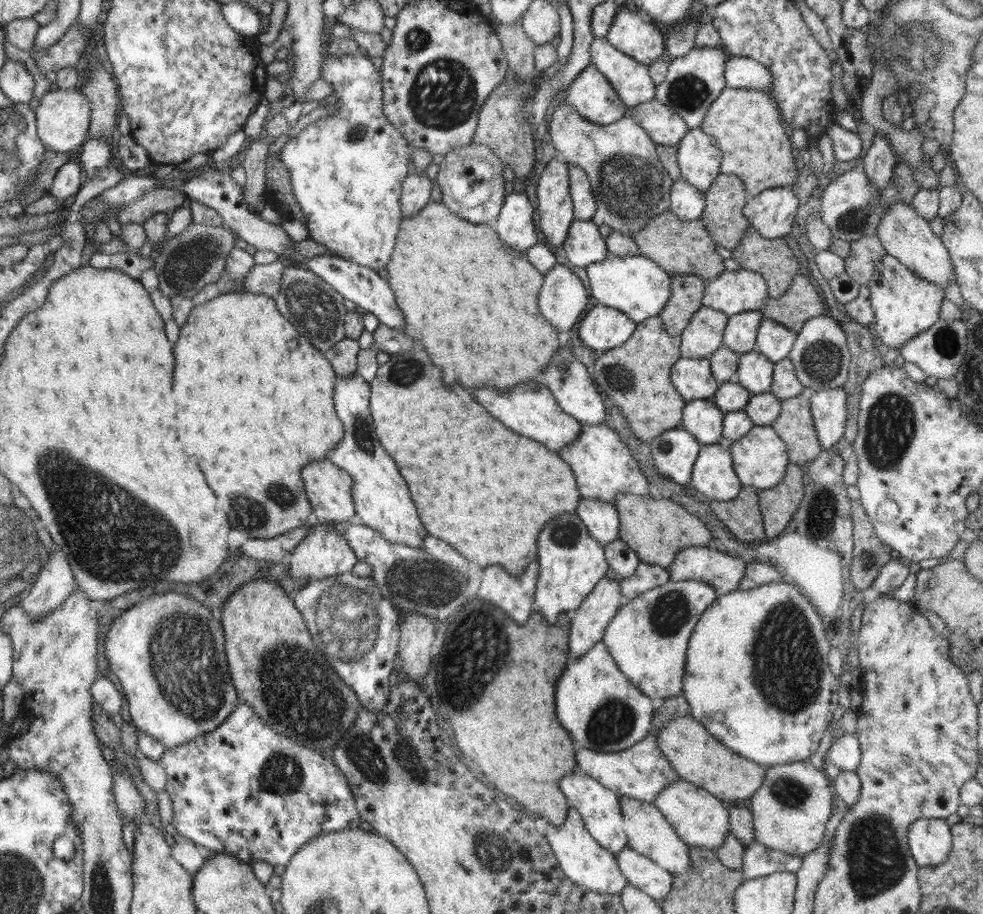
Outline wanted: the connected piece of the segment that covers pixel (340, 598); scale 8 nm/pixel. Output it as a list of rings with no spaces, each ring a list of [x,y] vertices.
[[[351,572],[301,585],[293,604],[302,614],[314,645],[340,678],[355,689],[361,706],[368,712],[382,712],[389,700],[388,678],[399,651],[399,622],[403,612],[382,596],[371,576],[360,578]]]

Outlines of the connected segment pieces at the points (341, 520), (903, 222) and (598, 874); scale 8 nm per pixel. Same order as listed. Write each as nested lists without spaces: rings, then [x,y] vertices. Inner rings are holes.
[[[322,459],[305,464],[301,468],[301,477],[304,481],[304,490],[309,498],[312,510],[317,516],[318,523],[334,523],[341,525],[356,521],[356,511],[353,501],[352,477],[331,460]]]
[[[900,200],[890,206],[887,213],[881,218],[881,222],[882,224],[878,224],[876,236],[878,236],[887,254],[897,258],[913,273],[933,282],[944,292],[948,282],[955,279],[955,268],[948,249],[931,230],[929,221],[922,218],[911,205]]]
[[[575,808],[568,809],[568,816],[560,826],[549,823],[545,837],[557,858],[559,867],[572,882],[598,894],[620,894],[621,890],[628,885],[628,881],[617,865],[616,855],[599,846],[592,838]]]

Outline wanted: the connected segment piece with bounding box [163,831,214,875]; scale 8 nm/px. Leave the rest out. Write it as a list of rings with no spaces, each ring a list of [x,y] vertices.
[[[164,831],[163,835],[170,845],[174,860],[181,864],[191,875],[196,874],[206,860],[214,858],[214,854],[206,850],[206,847],[188,840],[177,832],[170,834],[170,832]]]

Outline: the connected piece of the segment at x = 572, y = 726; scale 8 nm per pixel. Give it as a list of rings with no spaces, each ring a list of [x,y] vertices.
[[[604,642],[592,645],[581,657],[569,662],[557,680],[556,716],[580,747],[602,754],[629,749],[649,732],[654,704],[616,666]]]

